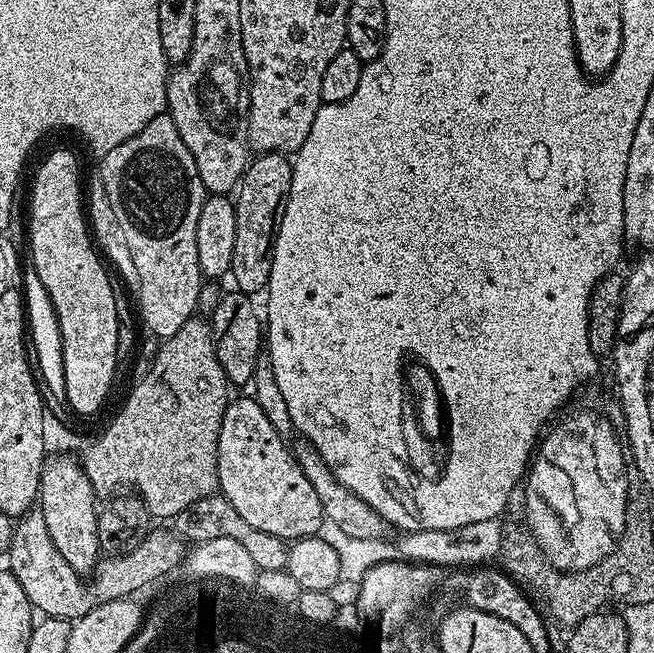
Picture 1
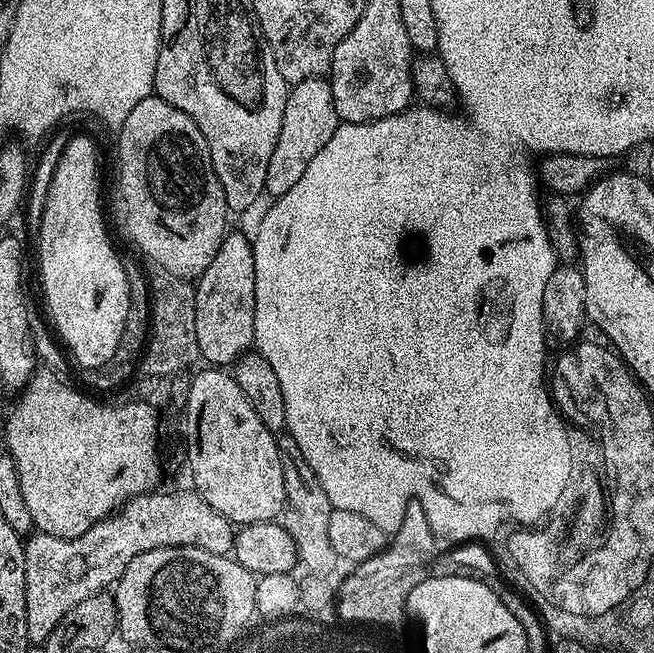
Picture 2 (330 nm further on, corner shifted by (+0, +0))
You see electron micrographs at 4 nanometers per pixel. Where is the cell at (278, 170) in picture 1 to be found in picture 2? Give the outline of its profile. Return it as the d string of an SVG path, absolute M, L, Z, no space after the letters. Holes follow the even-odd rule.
M315 76L291 85L286 98L286 110L282 114L282 130L278 134L278 142L274 142L274 154L270 154L270 166L266 166L266 182L264 191L275 198L286 194L290 186L298 183L298 178L306 174L306 166L310 166L310 158L330 142L330 134L341 123L340 115L334 110L334 94L332 85L325 77Z

